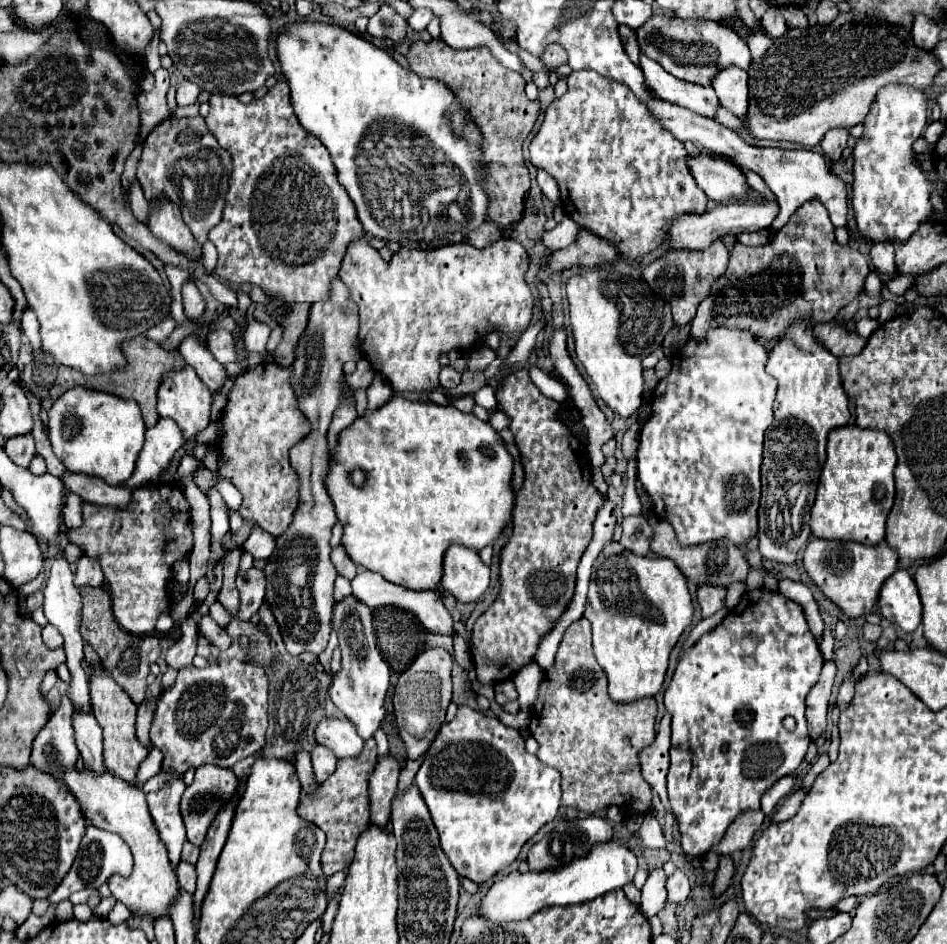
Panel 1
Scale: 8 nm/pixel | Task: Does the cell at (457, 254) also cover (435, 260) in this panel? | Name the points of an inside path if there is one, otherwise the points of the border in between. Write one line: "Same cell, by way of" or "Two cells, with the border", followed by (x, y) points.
Same cell, by way of (440, 257)

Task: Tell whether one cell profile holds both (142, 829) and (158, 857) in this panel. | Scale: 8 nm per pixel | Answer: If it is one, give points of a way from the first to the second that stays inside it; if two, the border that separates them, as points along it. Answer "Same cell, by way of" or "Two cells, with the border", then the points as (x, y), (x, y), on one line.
Same cell, by way of (153, 844)

